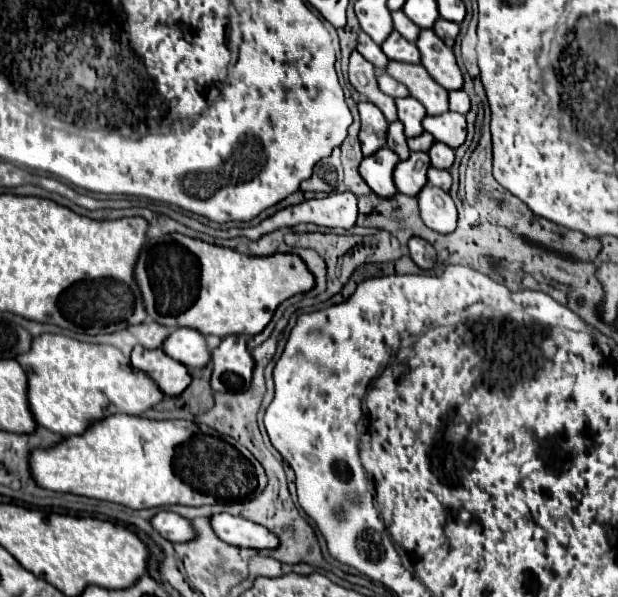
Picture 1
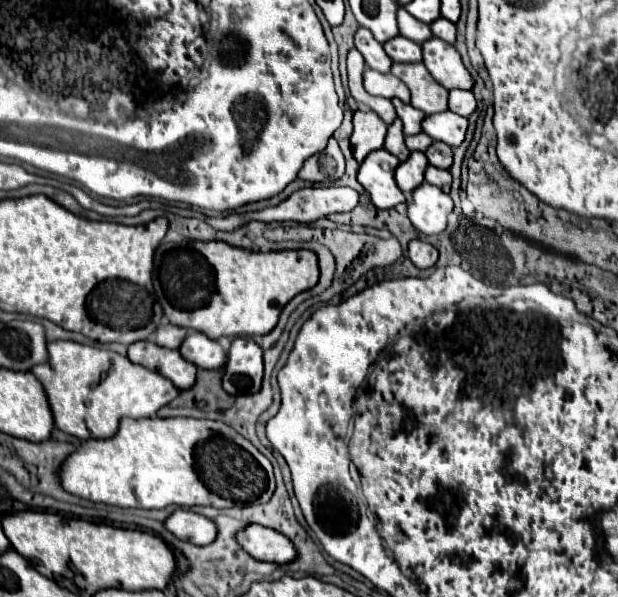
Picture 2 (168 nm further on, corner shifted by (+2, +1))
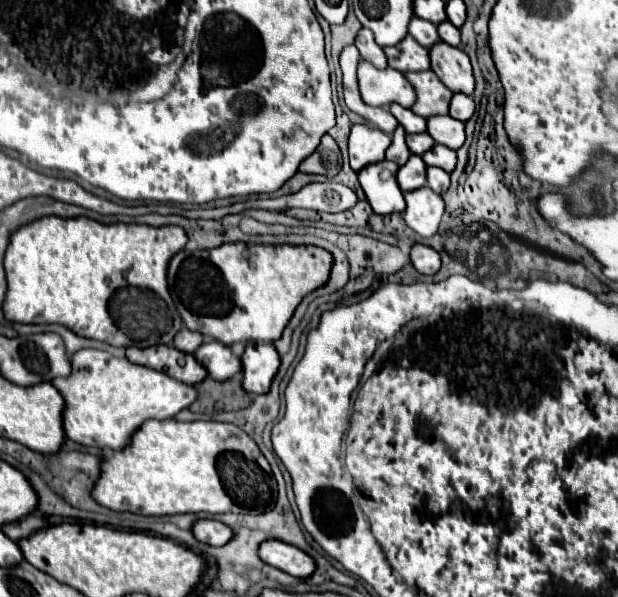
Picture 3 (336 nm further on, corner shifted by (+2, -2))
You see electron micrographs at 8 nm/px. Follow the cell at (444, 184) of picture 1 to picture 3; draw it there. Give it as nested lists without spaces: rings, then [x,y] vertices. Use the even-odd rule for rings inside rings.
[[[428,167],[426,173],[428,173],[428,187],[430,187],[434,193],[442,195],[444,191],[448,191],[448,187],[450,187],[450,175],[448,175],[444,169]]]

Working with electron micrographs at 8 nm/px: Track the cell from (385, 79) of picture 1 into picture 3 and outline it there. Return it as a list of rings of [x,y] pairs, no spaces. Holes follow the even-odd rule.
[[[364,59],[358,63],[358,89],[364,103],[372,107],[386,107],[390,103],[412,107],[416,101],[416,91],[404,73],[392,67],[376,69]]]

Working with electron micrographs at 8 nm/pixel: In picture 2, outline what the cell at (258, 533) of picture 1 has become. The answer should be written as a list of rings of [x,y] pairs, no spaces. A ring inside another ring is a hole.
[[[260,524],[244,526],[244,530],[236,532],[236,542],[240,542],[242,550],[246,550],[256,560],[286,564],[296,558],[294,544],[284,534]]]

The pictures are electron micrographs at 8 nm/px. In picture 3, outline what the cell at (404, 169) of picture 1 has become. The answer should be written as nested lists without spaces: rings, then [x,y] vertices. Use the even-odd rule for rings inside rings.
[[[412,155],[398,171],[398,185],[402,191],[420,189],[426,185],[426,165],[418,155]]]

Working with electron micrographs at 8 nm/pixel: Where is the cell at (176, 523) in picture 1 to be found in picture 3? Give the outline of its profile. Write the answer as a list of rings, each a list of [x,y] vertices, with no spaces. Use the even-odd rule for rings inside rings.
[[[214,519],[196,521],[196,525],[192,527],[192,533],[196,535],[198,541],[208,543],[208,545],[214,545],[214,547],[226,545],[234,537],[232,527],[228,527],[228,525],[220,523],[220,521],[214,521]]]

